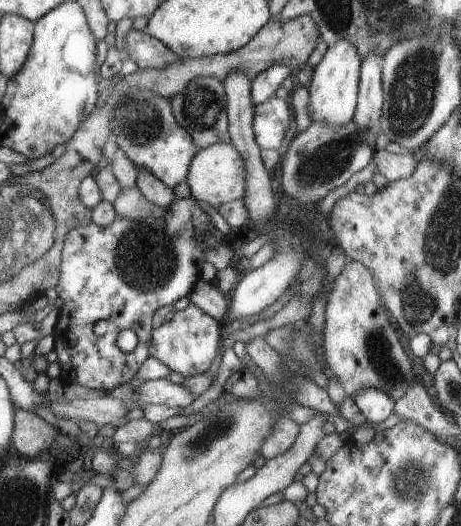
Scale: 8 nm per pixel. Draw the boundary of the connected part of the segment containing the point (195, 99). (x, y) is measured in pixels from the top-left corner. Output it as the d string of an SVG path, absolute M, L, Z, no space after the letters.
M199 77L193 79L181 90L171 105L179 125L186 128L187 132L194 137L198 150L203 150L218 142L231 141L228 131L228 103L228 89L225 83L216 81L213 77Z

